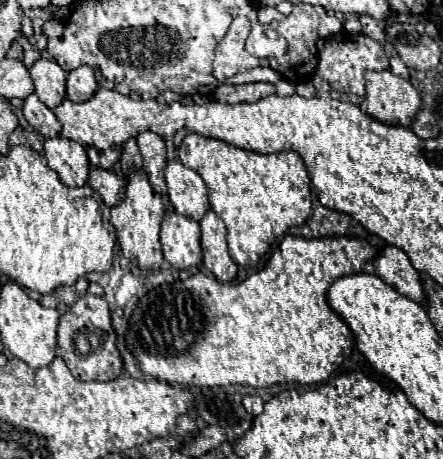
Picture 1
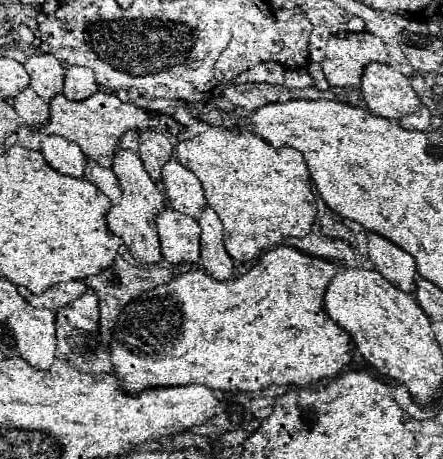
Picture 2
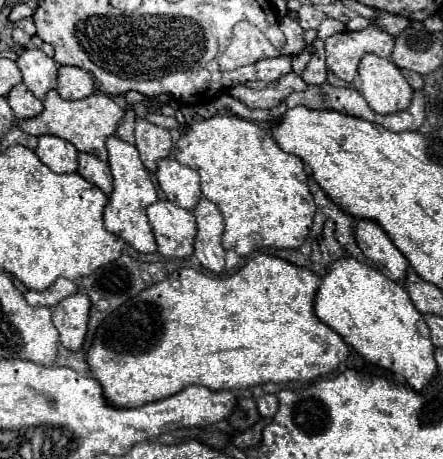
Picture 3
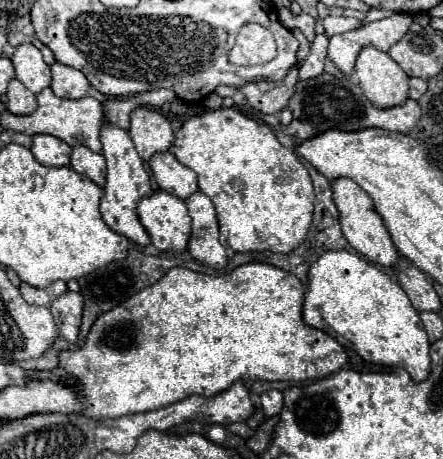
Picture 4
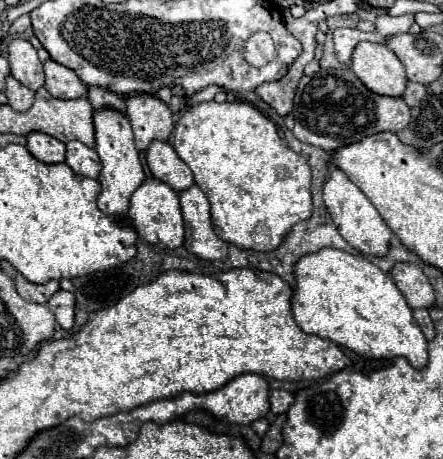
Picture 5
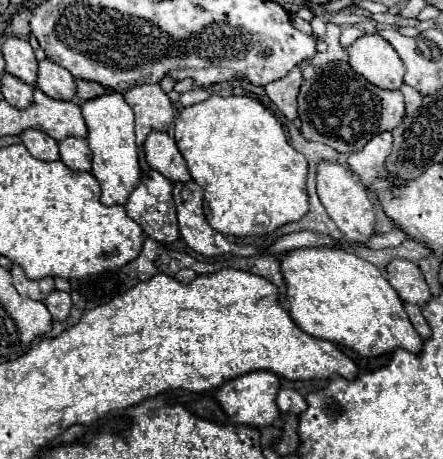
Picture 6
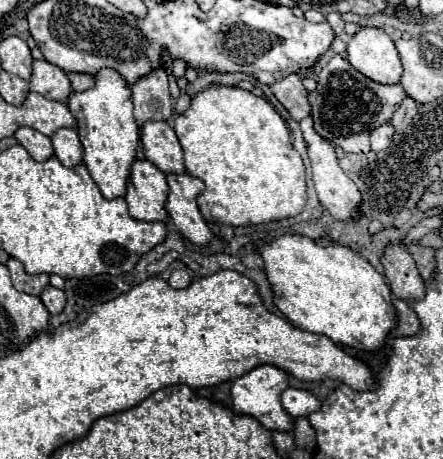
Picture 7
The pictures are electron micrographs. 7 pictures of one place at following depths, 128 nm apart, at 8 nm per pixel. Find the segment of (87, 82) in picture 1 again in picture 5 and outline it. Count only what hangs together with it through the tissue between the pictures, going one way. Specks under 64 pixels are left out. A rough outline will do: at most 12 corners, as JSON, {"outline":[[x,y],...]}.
{"outline":[[44,62],[44,88],[54,98],[86,94],[76,72]]}

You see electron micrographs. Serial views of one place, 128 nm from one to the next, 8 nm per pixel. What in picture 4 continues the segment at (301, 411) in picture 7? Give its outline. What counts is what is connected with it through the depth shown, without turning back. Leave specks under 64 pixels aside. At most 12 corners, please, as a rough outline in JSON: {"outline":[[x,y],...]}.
{"outline":[[280,390],[260,394],[266,416],[282,412],[284,396]]}

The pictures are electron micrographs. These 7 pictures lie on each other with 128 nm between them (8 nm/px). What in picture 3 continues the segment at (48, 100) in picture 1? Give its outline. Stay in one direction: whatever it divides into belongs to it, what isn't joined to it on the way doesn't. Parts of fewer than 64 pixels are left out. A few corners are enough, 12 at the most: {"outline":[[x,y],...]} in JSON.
{"outline":[[40,48],[16,60],[24,84],[36,98],[56,88],[58,64]]}

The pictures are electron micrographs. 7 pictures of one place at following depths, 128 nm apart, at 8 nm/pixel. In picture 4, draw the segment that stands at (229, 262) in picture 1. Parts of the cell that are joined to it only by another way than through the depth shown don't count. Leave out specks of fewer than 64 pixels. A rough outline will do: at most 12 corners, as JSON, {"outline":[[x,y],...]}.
{"outline":[[194,192],[184,202],[192,218],[188,252],[226,268],[212,200]]}

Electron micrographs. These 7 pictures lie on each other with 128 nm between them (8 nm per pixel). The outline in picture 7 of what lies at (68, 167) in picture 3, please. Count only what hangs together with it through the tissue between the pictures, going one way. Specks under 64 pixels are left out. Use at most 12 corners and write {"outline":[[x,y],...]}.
{"outline":[[22,126],[14,138],[42,162],[54,156],[52,140]]}

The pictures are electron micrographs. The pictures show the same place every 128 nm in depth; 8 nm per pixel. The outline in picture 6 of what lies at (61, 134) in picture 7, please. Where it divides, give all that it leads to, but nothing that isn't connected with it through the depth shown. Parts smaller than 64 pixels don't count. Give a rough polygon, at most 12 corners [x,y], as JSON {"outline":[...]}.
{"outline":[[70,136],[60,146],[60,160],[70,170],[90,170],[86,140]]}

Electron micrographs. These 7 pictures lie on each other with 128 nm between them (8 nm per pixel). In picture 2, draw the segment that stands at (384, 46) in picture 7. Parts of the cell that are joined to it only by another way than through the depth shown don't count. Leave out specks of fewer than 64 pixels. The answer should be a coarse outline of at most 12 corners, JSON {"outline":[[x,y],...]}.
{"outline":[[384,62],[364,68],[368,110],[400,120],[418,108],[410,80]]}

